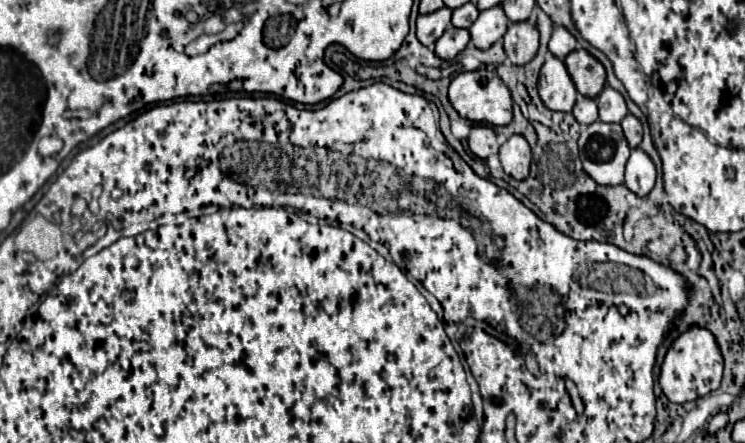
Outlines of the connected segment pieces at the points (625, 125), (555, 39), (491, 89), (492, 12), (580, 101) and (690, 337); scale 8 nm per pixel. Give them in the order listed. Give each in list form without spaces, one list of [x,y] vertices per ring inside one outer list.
[[[626,114],[626,118],[620,124],[630,148],[636,148],[642,142],[642,122],[634,114]]]
[[[556,26],[556,28],[554,28],[554,34],[552,34],[552,38],[550,38],[548,50],[550,50],[556,58],[564,60],[564,58],[574,50],[574,46],[576,46],[576,38],[570,34],[570,30],[564,28],[564,26]]]
[[[474,70],[474,72],[460,72],[452,82],[450,82],[450,102],[456,108],[456,112],[470,120],[470,122],[480,122],[480,124],[494,124],[494,126],[504,126],[512,122],[512,96],[510,88],[502,82],[502,78],[492,72],[492,70]]]
[[[498,4],[494,8],[480,12],[478,20],[470,26],[470,36],[472,42],[484,50],[490,48],[496,40],[500,40],[506,34],[506,28],[508,28],[508,20],[506,14],[502,12],[502,6]]]
[[[578,94],[576,106],[574,106],[572,114],[574,114],[574,118],[576,118],[580,124],[584,124],[584,126],[596,122],[596,120],[598,120],[598,106],[596,106],[596,100]]]
[[[690,328],[686,334],[678,336],[670,346],[662,364],[660,386],[670,402],[676,402],[676,404],[692,402],[720,388],[722,368],[724,368],[722,354],[718,350],[714,336],[706,328]]]

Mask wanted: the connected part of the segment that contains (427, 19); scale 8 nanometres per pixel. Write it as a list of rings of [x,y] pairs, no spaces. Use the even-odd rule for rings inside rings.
[[[440,8],[432,14],[424,14],[424,16],[418,16],[416,20],[416,26],[418,26],[418,40],[428,46],[428,48],[434,48],[436,40],[444,34],[444,30],[450,26],[450,18],[452,18],[452,10],[450,8]]]

